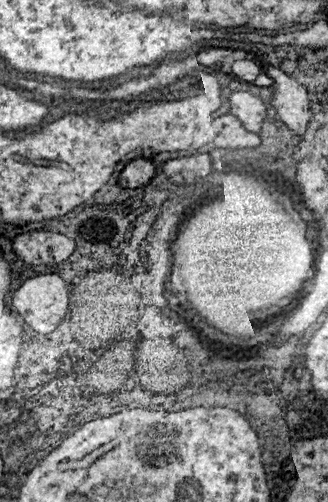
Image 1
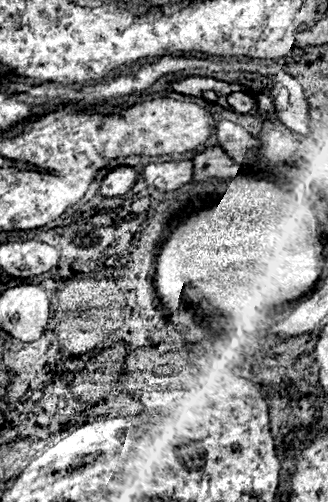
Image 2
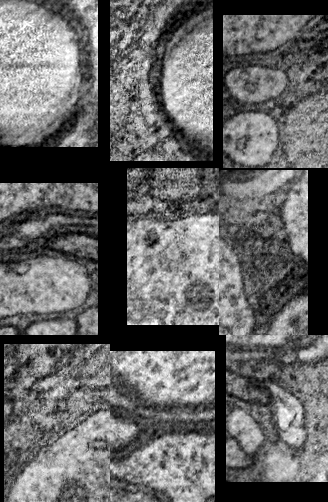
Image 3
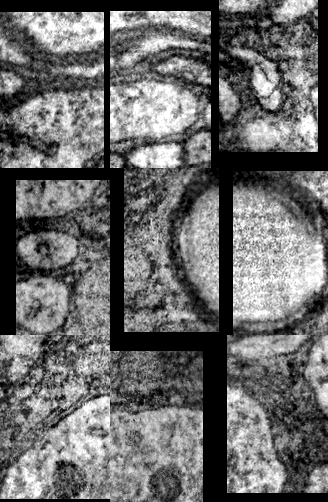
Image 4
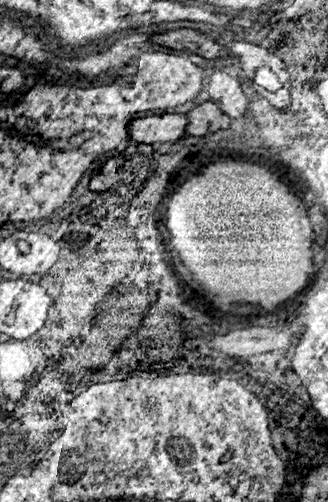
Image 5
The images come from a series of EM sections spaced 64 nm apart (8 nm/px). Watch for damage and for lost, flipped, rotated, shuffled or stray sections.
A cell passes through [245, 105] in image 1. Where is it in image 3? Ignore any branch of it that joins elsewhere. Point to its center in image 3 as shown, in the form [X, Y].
[247, 430]

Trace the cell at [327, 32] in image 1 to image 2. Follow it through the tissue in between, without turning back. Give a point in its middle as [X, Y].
[325, 31]

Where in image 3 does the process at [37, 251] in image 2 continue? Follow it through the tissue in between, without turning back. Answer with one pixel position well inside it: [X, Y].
[253, 85]

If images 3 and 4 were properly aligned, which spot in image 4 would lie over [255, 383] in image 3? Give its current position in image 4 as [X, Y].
[238, 53]

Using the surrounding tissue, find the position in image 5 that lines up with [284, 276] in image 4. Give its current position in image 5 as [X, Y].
[272, 257]

